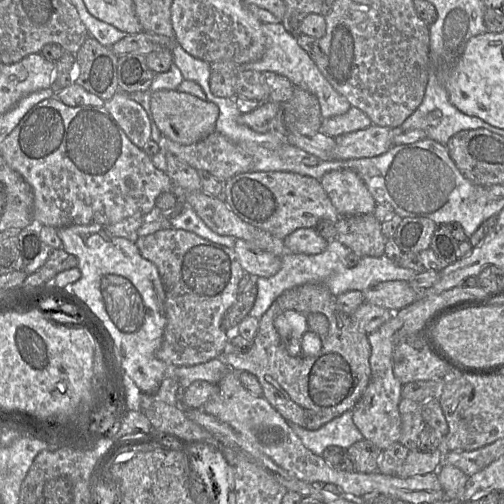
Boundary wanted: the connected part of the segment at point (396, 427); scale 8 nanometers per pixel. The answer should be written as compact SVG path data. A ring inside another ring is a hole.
M460 285L455 286L449 290L446 290L438 295L426 296L424 298L419 298L409 306L402 308L401 310L394 312L394 315L385 322L382 326L380 326L374 332L368 334L368 341L371 347L371 355L370 355L370 369L371 375L369 379L369 383L363 392L361 398L356 403L354 408L351 410L353 415L353 422L358 430L363 435L364 439L370 441L379 449L384 450L387 449L390 445L395 442L399 442L400 434L401 434L401 416L399 412L399 402L401 397L401 391L403 384L395 377L393 372L393 351L395 347L399 344L402 339L410 335L418 335L419 330L422 328L426 319L439 307L444 306L446 304L459 304L459 303L479 303L491 300L496 295L503 294L492 294L486 291L482 287L462 287Z

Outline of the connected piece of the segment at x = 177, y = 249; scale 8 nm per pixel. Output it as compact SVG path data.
M161 229L139 237L135 244L141 255L157 267L166 295L166 326L156 357L175 366L193 366L220 358L229 350L232 334L222 329L221 322L226 311L237 301L239 282L246 273L235 251L183 229Z

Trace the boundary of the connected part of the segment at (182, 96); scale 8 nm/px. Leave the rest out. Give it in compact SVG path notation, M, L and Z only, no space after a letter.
M159 90L152 93L150 108L163 136L183 145L194 144L213 133L219 116L219 108L216 104L178 90Z

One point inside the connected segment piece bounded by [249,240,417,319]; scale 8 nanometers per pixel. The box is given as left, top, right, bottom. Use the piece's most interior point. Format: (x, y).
(329, 267)

